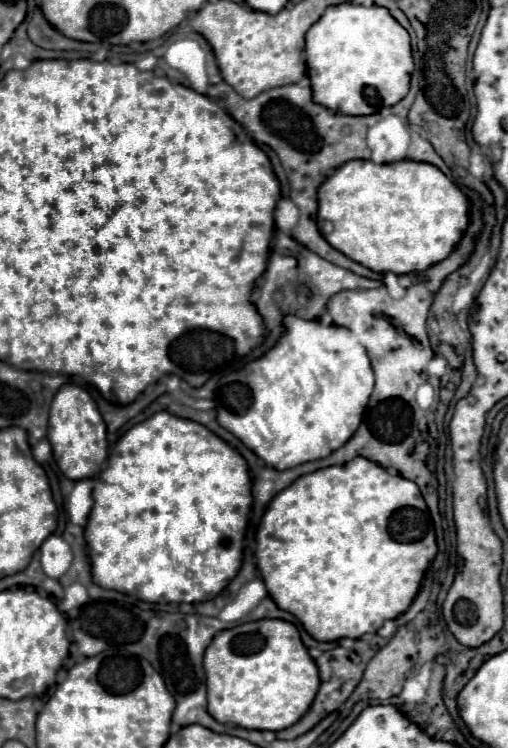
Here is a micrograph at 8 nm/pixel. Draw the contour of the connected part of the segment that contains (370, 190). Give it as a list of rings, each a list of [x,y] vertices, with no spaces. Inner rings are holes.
[[[347,161],[319,187],[319,227],[325,239],[349,259],[377,273],[413,273],[443,261],[461,239],[469,223],[467,197],[437,167],[419,161],[395,161],[377,165],[373,161]]]

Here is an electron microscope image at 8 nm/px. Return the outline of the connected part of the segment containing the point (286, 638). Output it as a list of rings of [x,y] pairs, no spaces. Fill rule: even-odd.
[[[281,619],[251,621],[217,633],[205,651],[203,667],[211,717],[255,731],[281,731],[295,725],[319,689],[315,661],[301,643],[297,627]]]

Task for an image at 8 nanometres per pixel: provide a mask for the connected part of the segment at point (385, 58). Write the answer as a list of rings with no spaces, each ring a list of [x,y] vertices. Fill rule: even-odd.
[[[351,3],[329,7],[307,31],[305,55],[313,101],[327,109],[345,115],[371,115],[399,103],[409,91],[411,39],[385,7]]]

